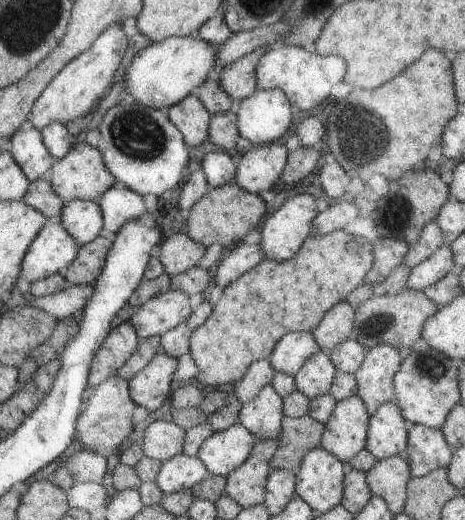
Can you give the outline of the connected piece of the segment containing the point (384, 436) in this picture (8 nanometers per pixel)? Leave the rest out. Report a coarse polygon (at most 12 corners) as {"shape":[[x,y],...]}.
{"shape":[[393,397],[369,417],[364,449],[401,455],[413,427]]}

